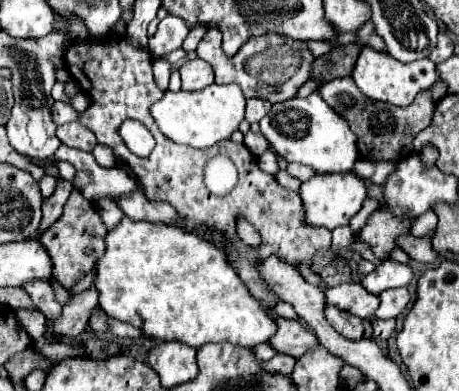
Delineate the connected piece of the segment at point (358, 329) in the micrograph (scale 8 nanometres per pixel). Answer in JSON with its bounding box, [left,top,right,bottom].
[326,306,364,340]

